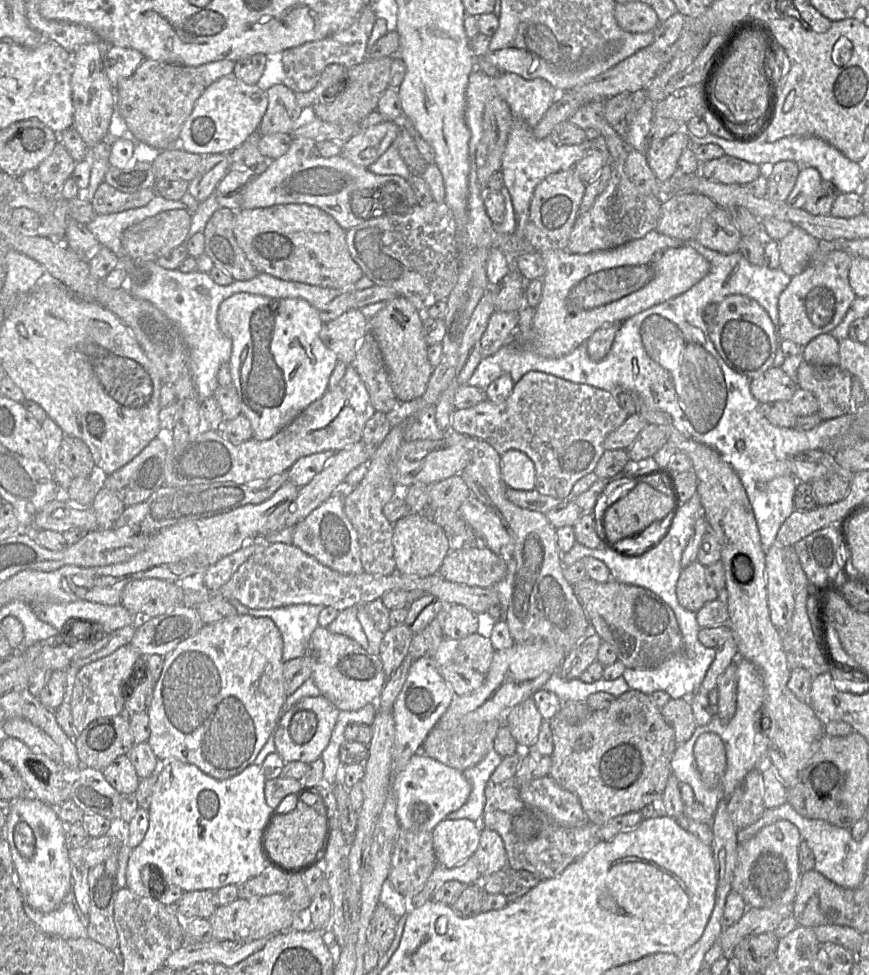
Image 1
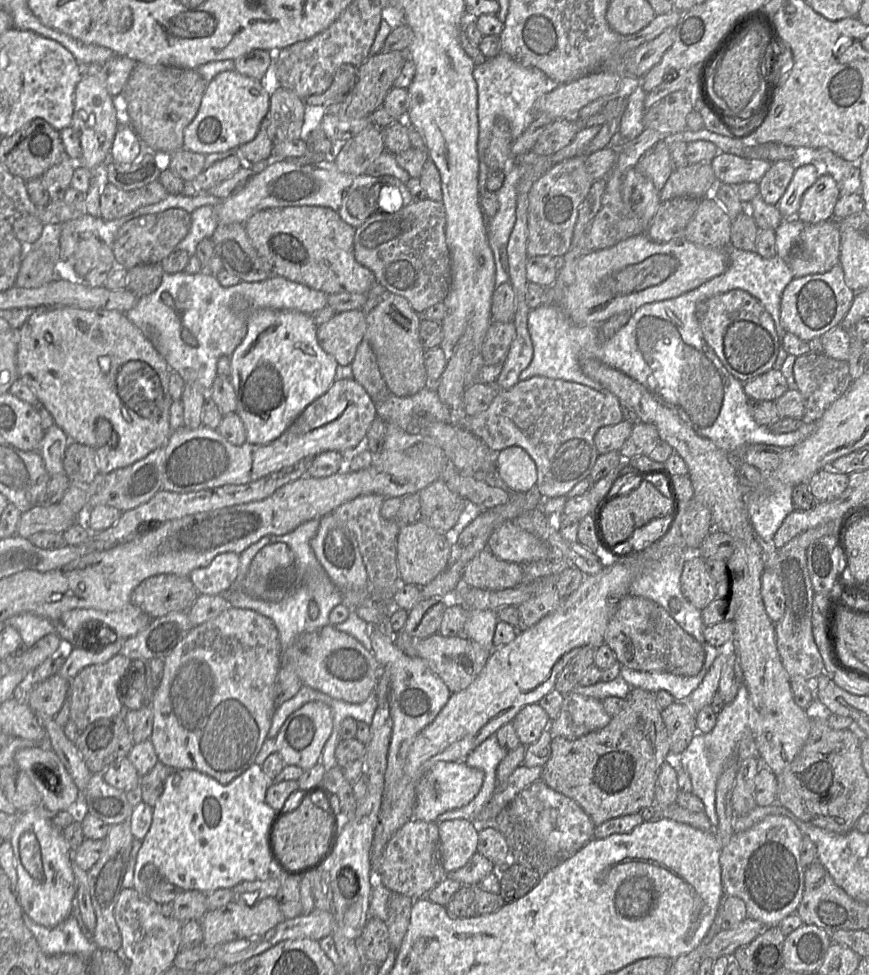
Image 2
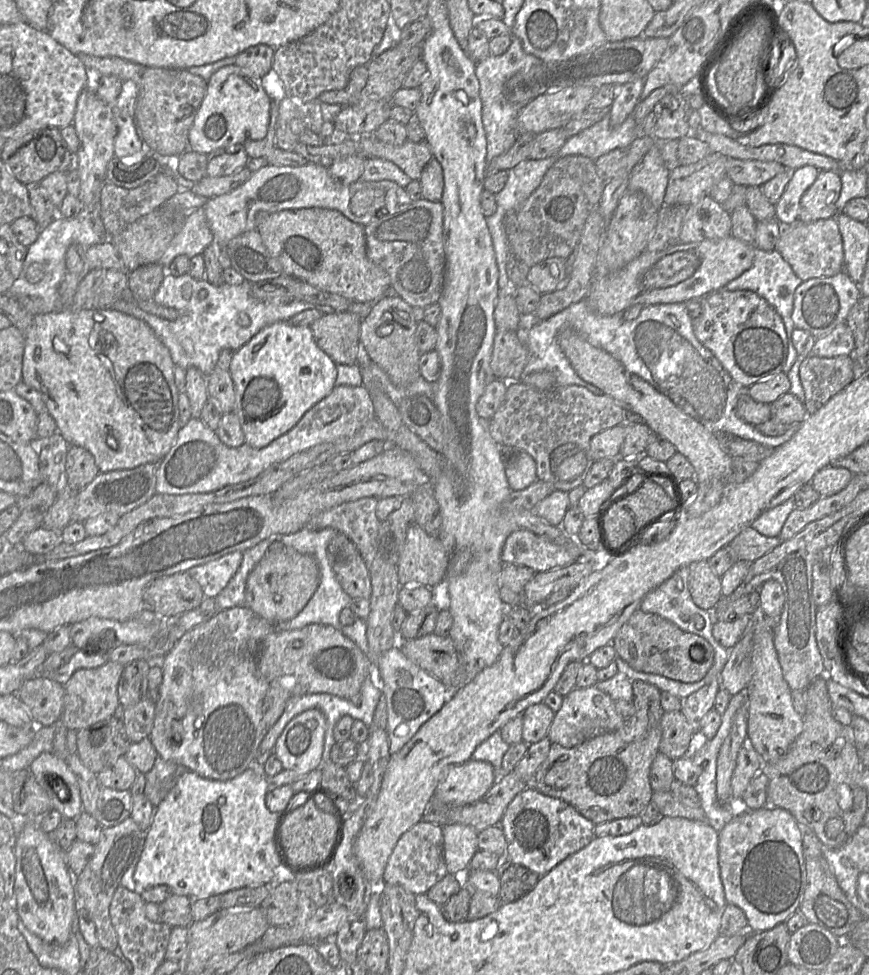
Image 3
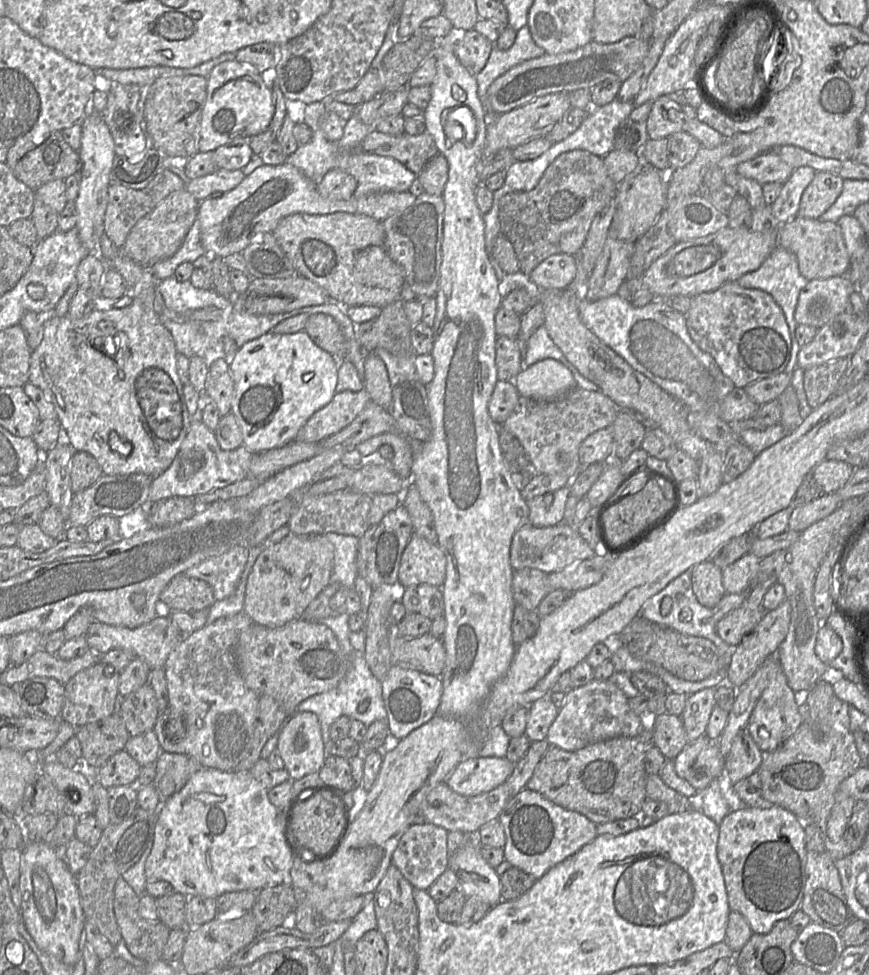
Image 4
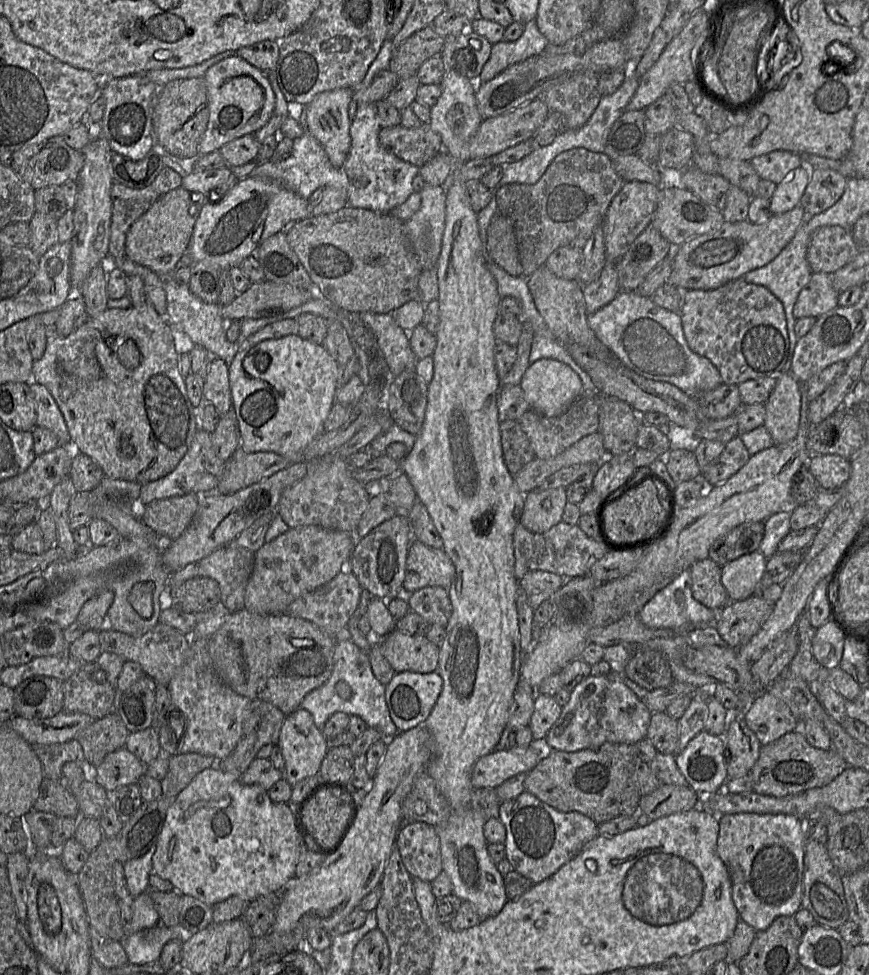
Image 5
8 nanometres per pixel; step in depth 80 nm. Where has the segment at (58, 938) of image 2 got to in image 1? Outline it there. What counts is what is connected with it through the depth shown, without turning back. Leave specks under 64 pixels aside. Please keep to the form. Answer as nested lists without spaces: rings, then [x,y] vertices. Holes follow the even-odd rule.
[[[71,902],[63,904],[55,911],[42,913],[28,904],[23,904],[26,915],[47,934],[65,939],[87,938],[88,932],[81,923]]]

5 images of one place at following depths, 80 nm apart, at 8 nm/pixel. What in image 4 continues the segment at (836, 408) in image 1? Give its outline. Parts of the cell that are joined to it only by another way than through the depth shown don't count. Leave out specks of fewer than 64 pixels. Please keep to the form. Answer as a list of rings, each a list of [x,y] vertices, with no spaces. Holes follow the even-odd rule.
[[[839,358],[804,370],[804,390],[812,409],[818,408],[834,395],[849,362],[850,358]]]

